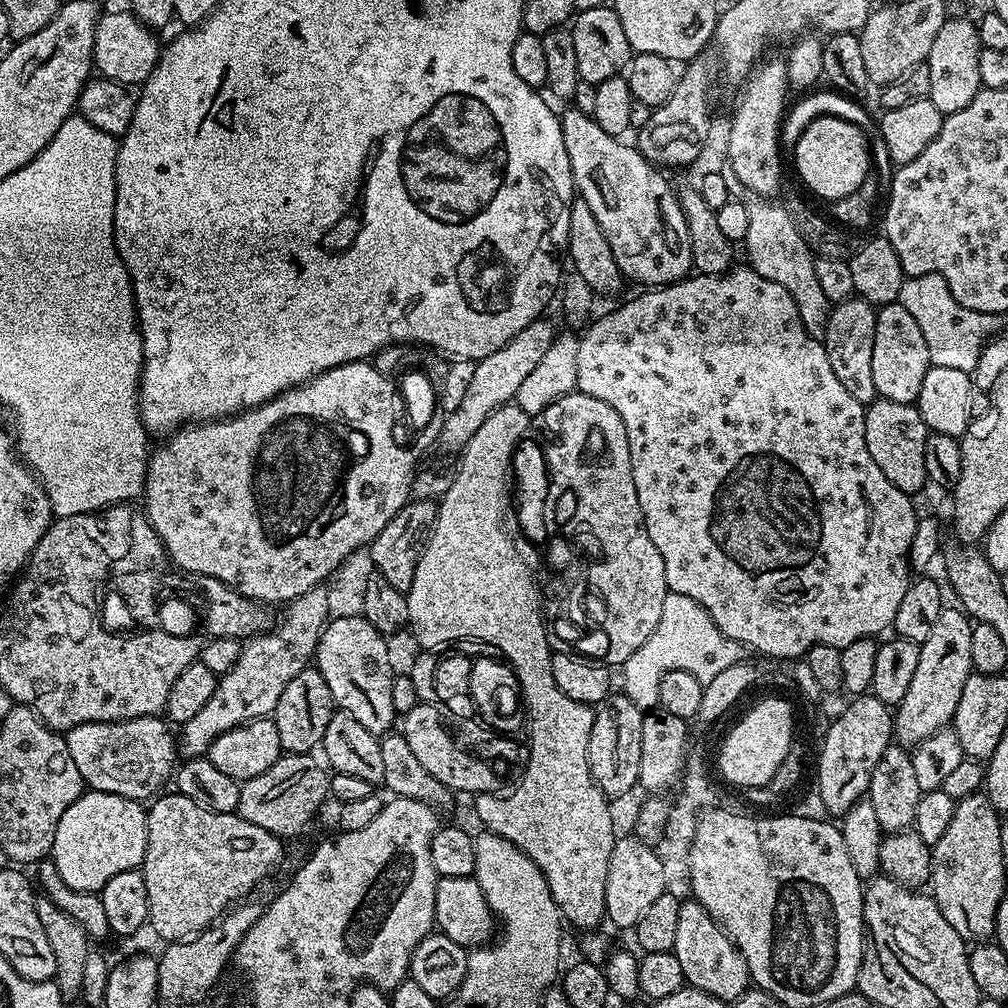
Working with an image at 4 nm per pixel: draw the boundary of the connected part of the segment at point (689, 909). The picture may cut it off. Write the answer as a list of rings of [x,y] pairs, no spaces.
[[[694,898],[685,899],[680,905],[678,931],[671,951],[682,966],[687,987],[697,988],[725,1002],[737,1000],[750,987],[746,958],[742,958],[736,943],[724,933],[719,922]]]

